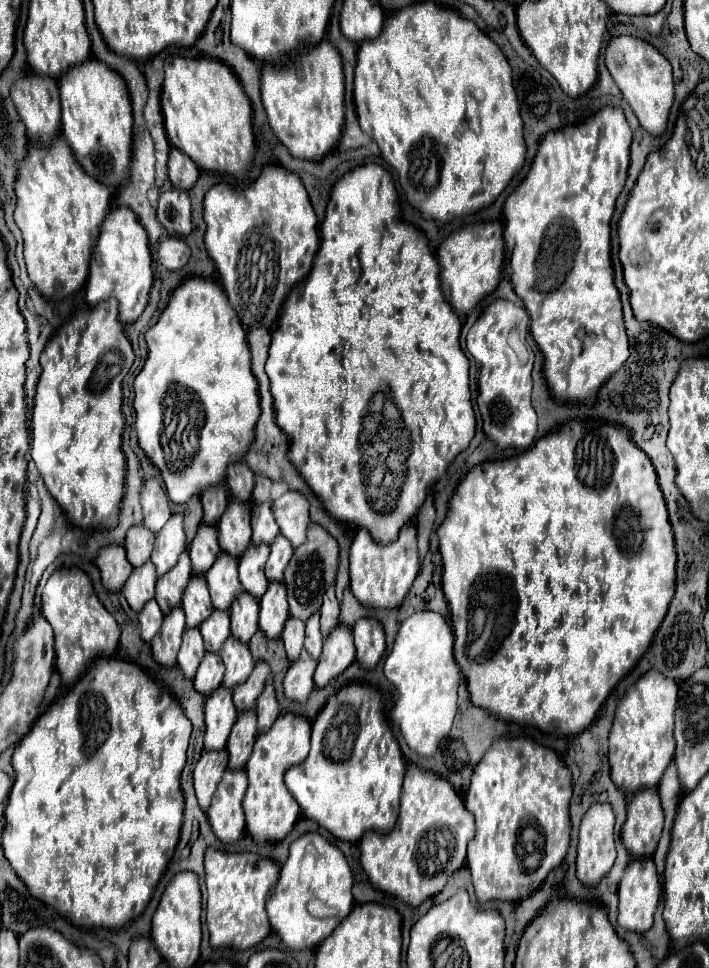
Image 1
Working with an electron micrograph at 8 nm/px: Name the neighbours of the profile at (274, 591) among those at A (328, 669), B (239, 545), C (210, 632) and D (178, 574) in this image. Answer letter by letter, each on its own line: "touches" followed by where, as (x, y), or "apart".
A: apart
B: apart
C: apart
D: apart

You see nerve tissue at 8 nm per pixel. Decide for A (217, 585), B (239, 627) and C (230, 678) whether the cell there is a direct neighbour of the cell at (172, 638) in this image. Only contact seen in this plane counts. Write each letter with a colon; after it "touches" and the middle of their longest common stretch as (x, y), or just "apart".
A: apart
B: apart
C: apart

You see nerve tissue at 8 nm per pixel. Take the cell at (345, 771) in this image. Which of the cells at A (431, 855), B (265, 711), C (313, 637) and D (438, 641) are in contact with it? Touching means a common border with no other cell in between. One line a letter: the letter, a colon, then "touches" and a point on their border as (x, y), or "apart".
A: touches (398, 810)
B: apart
C: apart
D: touches (388, 715)

